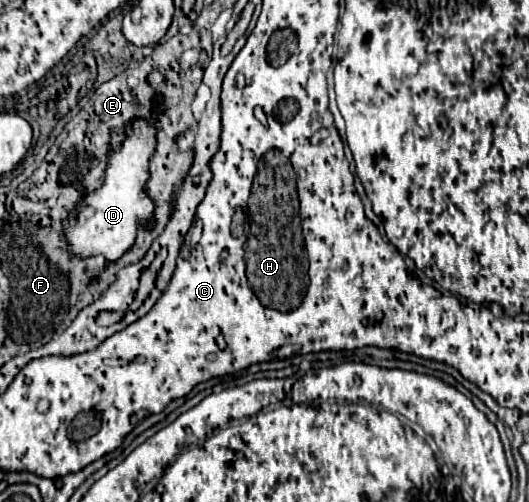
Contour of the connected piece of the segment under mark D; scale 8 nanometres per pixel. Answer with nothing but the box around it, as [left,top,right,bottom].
[62,94,164,268]

